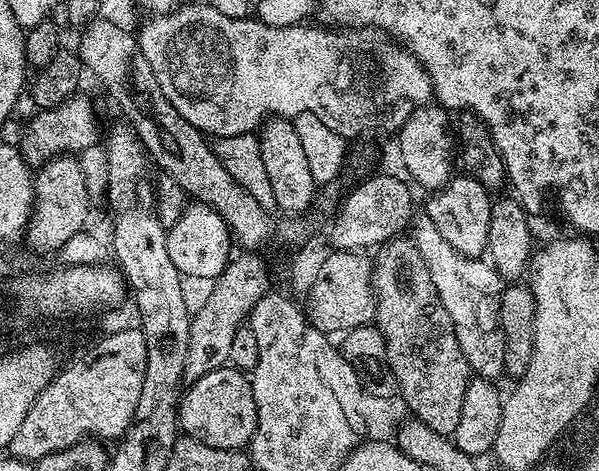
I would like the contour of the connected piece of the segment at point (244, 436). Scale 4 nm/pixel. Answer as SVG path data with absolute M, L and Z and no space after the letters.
M223 366L204 374L204 378L189 381L188 387L181 393L178 402L178 427L185 435L196 438L208 446L216 446L220 450L242 450L249 445L256 432L256 398L252 394L252 380L244 374L243 369Z

